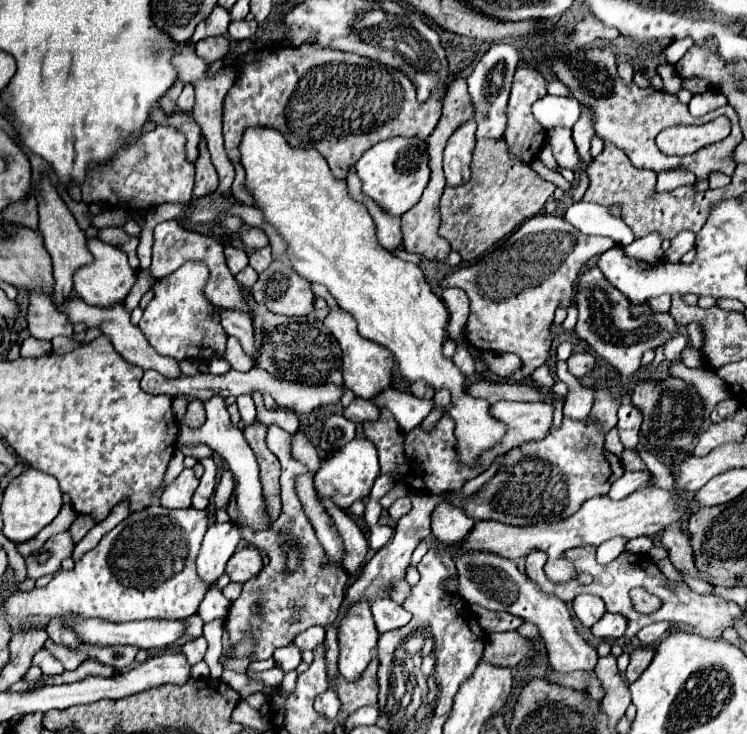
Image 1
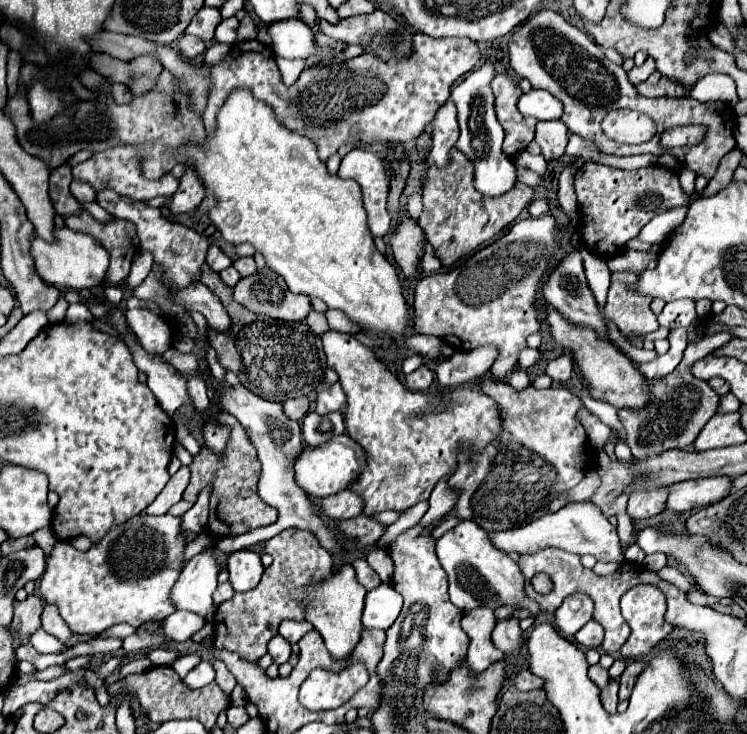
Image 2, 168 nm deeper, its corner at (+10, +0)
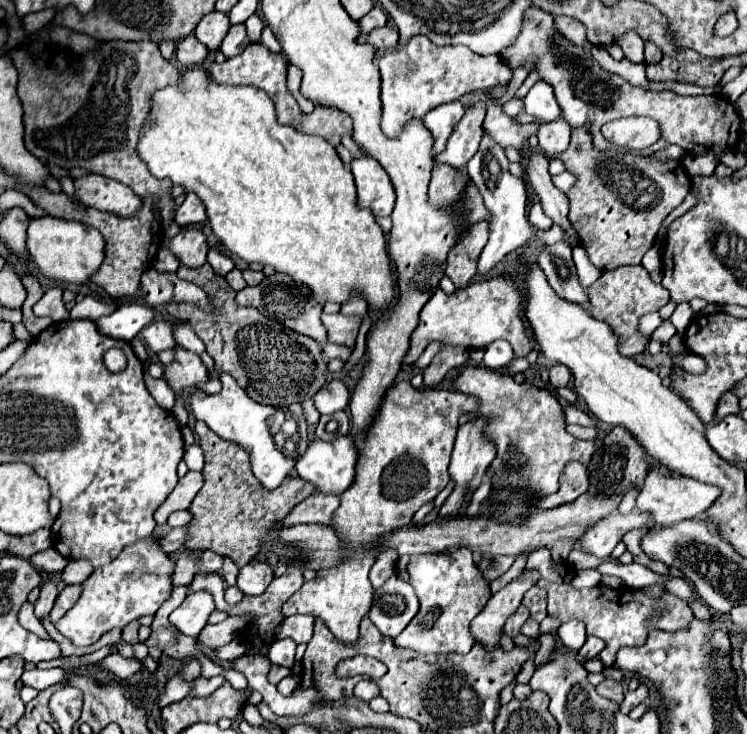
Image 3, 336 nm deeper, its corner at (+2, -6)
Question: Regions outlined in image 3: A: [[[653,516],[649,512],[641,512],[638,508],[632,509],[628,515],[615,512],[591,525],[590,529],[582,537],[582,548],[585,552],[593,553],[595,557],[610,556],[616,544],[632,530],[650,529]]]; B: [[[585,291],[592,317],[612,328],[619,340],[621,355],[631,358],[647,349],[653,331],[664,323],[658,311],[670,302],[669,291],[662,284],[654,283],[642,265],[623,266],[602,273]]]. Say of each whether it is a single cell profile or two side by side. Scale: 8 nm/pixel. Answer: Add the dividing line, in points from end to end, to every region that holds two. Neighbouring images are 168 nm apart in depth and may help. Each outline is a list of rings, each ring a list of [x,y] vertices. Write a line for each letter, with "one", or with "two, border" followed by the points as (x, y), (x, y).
A: one
B: two, border (657, 312), (648, 312), (638, 321), (638, 329), (643, 334), (650, 336)

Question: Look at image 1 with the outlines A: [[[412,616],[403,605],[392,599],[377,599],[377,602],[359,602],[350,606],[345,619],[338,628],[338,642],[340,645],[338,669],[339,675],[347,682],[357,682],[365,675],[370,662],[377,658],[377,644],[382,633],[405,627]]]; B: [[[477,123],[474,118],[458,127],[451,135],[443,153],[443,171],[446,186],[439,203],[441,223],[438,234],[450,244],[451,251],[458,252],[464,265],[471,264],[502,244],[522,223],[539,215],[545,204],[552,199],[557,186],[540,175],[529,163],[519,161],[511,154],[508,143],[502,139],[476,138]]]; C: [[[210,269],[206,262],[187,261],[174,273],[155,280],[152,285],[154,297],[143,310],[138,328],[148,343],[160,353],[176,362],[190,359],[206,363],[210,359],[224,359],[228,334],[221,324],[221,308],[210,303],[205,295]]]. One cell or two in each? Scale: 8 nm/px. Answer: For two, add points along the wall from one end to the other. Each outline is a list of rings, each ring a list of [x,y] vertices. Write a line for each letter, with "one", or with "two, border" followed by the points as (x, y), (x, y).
A: two, border (371, 604), (371, 615), (375, 627), (380, 634)
B: two, border (477, 139), (472, 151), (470, 163), (471, 176), (469, 180), (461, 185), (445, 187)
C: one

